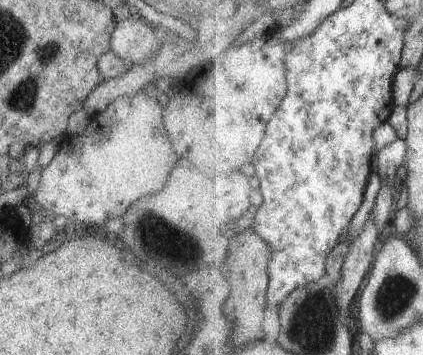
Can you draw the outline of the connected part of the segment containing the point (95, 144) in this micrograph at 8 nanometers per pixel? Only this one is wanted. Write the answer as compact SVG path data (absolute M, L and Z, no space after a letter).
M142 92L133 97L115 97L102 112L89 116L80 134L63 137L59 149L44 169L40 171L38 186L31 196L45 211L55 216L63 215L70 223L87 223L101 227L111 217L121 217L127 205L141 195L157 193L167 181L167 169L178 156L169 145L167 133L161 123L161 105Z

